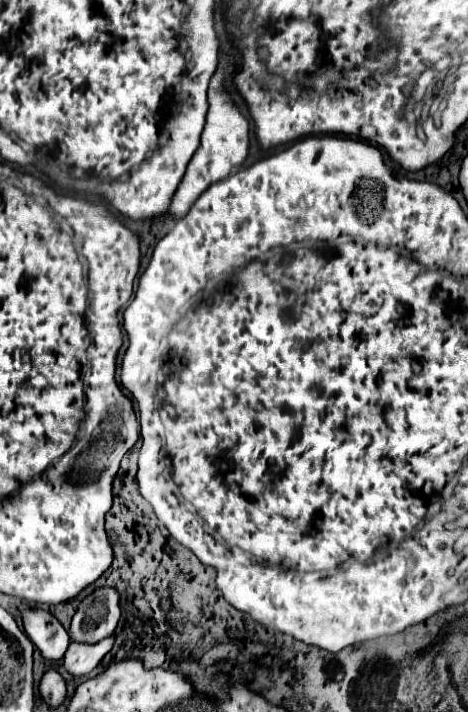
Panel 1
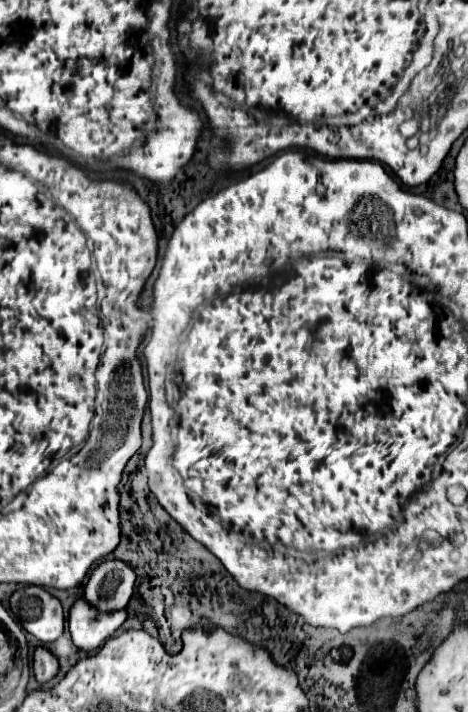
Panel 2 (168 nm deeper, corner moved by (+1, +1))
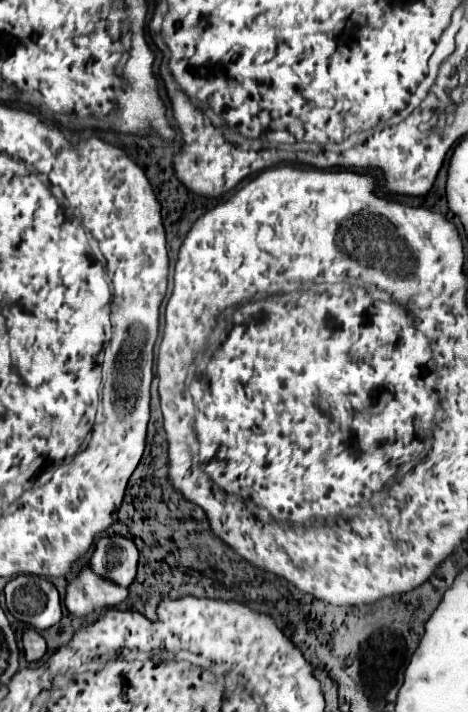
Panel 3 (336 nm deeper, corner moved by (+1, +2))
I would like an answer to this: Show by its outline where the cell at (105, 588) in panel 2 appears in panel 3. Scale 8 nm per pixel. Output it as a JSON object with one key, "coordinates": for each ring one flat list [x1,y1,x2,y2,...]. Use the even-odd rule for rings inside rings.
{"coordinates":[[104,536,96,542,90,566,96,574,120,586,130,586,136,576,136,546,124,536]]}

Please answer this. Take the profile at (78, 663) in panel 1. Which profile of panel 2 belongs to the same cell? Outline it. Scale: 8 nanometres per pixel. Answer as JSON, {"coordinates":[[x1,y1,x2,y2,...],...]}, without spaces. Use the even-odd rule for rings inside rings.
{"coordinates":[[78,599,70,609,70,635,72,643,84,651,92,653,100,649,126,621,126,611,98,613,84,599]]}

